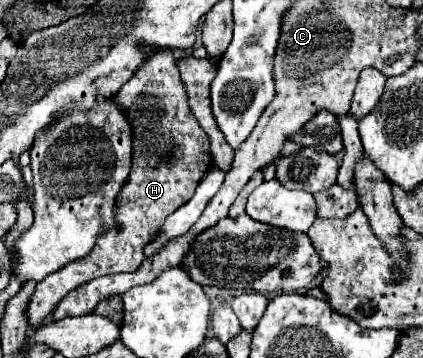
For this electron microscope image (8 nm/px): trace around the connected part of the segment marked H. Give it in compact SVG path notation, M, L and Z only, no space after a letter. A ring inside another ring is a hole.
M165 50L165 54L153 54L153 58L149 58L149 62L145 62L145 66L141 66L141 70L123 86L113 102L125 110L133 136L131 174L115 200L117 226L101 234L91 254L71 262L65 270L51 274L35 286L25 310L29 328L39 326L71 290L91 282L93 278L137 270L145 260L145 244L153 240L171 212L191 200L197 184L213 164L209 138L189 108L185 84L169 50ZM153 156L171 156L173 162L163 164L159 160L151 160Z

